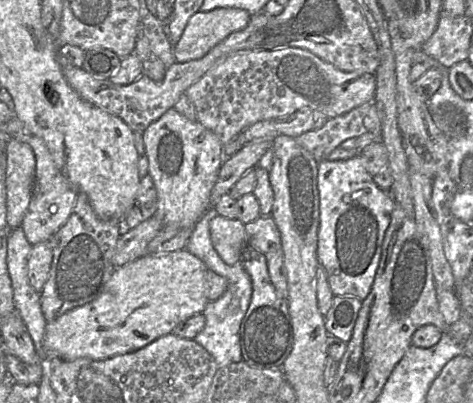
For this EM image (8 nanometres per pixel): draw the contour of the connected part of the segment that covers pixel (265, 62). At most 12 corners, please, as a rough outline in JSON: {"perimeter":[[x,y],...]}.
{"perimeter":[[239,51],[186,91],[223,146],[257,122],[373,102],[375,74]]}

